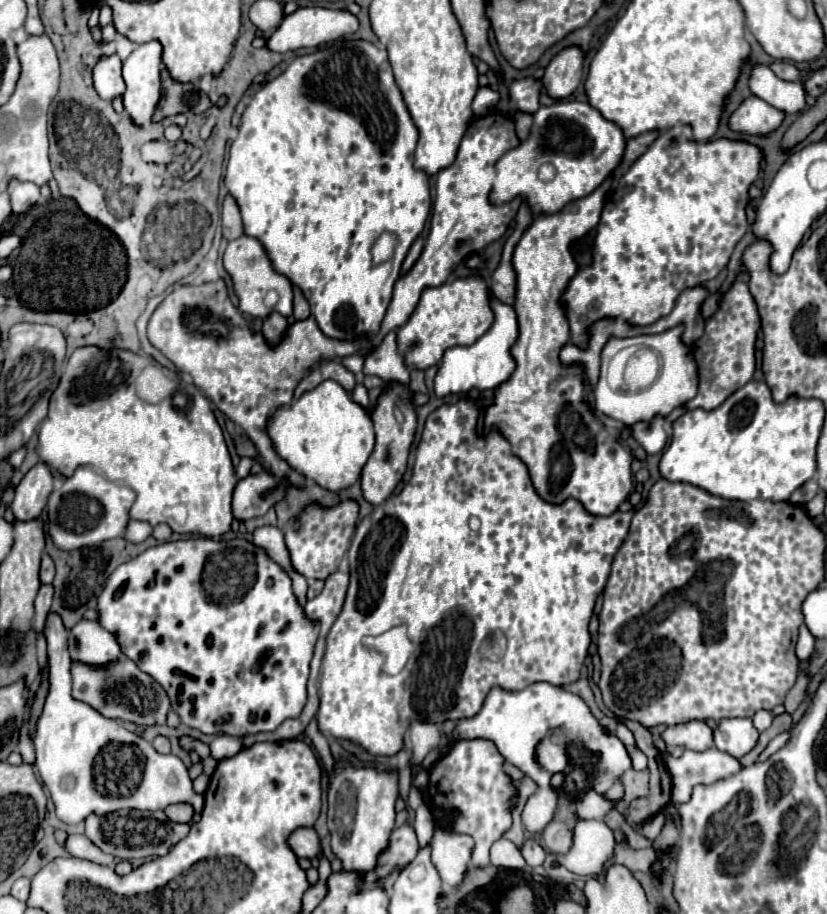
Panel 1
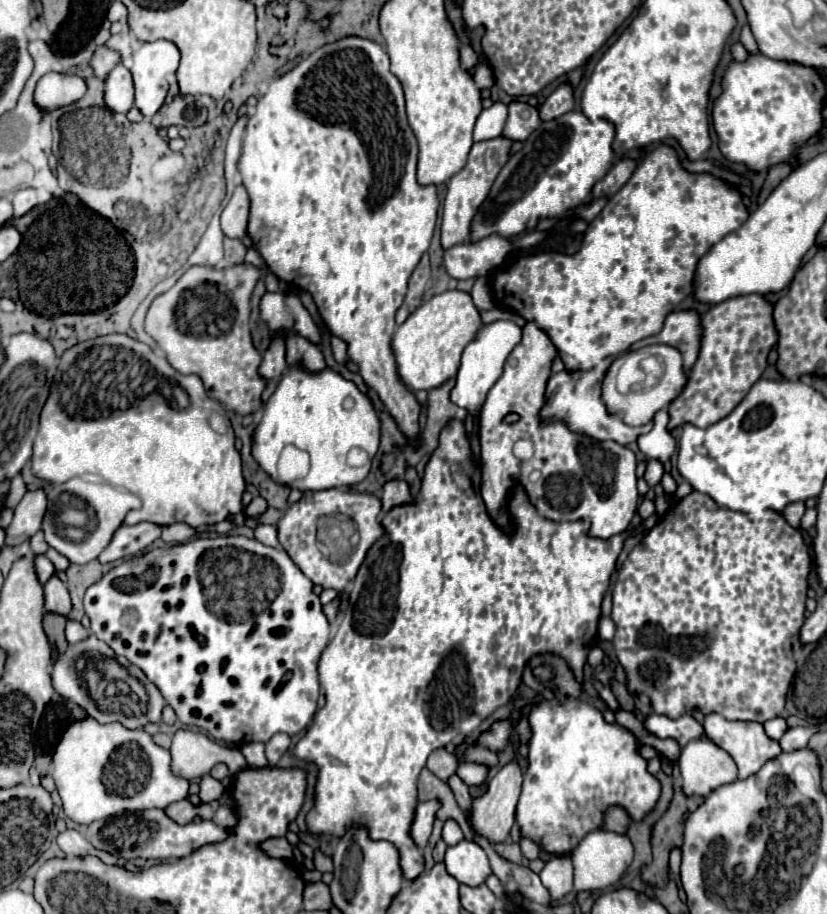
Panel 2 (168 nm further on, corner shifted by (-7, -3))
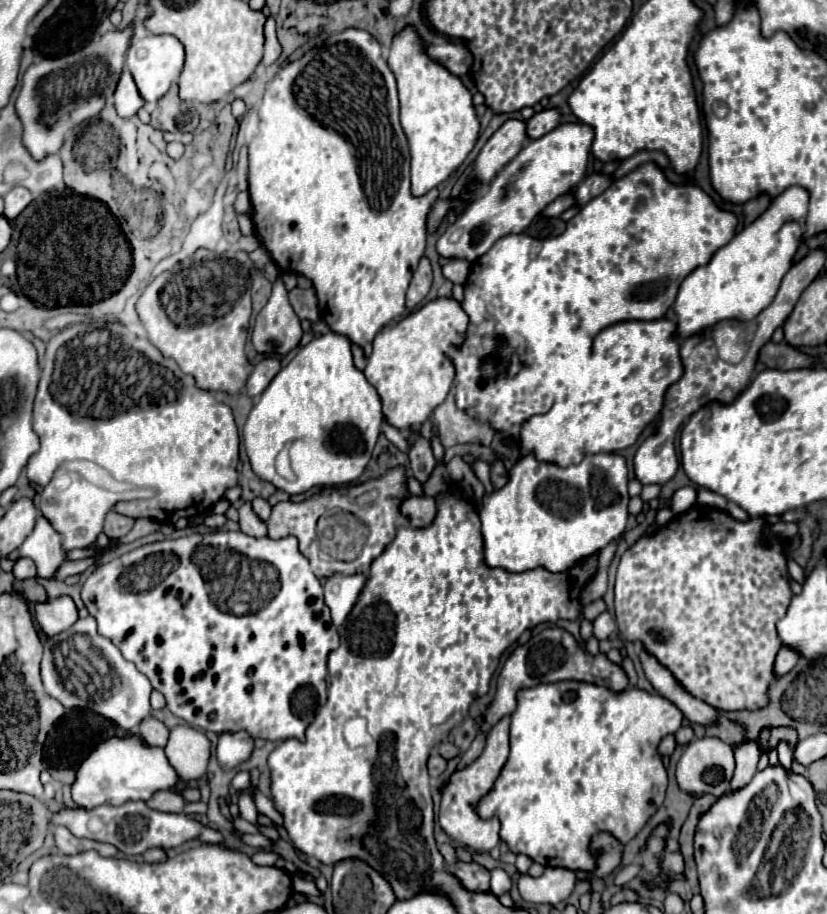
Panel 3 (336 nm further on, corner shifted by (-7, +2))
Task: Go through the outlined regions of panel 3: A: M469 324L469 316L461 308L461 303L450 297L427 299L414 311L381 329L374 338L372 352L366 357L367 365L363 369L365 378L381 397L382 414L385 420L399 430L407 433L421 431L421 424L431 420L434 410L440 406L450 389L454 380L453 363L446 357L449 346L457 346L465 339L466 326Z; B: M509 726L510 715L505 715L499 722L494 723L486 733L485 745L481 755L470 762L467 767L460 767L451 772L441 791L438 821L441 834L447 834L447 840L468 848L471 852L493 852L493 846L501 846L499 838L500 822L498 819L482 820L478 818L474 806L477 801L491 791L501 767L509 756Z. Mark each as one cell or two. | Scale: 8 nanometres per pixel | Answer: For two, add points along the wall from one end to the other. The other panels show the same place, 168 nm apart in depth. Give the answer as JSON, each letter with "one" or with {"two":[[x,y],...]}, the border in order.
{"A":"one","B":"one"}

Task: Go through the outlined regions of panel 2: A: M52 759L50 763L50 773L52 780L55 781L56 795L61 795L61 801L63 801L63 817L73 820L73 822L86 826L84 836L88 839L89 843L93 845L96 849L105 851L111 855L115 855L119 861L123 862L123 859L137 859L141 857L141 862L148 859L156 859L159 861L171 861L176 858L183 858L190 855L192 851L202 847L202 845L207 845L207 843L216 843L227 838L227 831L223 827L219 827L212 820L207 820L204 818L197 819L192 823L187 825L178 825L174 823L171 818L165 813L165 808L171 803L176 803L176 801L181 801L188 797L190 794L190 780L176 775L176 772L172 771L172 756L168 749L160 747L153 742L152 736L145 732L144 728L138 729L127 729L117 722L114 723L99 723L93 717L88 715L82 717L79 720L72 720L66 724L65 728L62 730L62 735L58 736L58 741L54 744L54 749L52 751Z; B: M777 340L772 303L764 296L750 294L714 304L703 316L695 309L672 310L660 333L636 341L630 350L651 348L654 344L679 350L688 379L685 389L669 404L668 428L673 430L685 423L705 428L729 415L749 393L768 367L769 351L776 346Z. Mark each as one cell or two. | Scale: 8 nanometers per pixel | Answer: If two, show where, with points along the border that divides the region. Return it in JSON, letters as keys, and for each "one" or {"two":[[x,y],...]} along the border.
{"A":{"two":[[164,809],[153,807],[143,810],[126,811],[92,820],[86,826]]},"B":{"two":[[701,316],[700,349],[688,372]]}}

